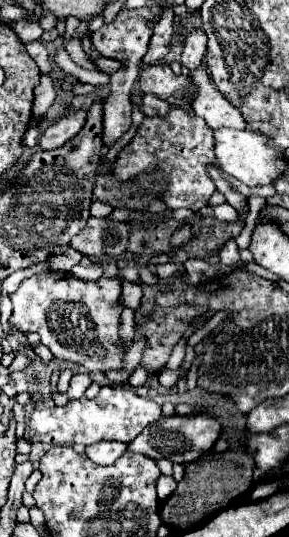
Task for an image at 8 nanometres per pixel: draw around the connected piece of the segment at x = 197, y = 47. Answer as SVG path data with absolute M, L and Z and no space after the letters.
M191 28L183 40L183 54L181 54L181 64L189 70L199 68L203 54L207 46L207 36L203 34L201 28Z

